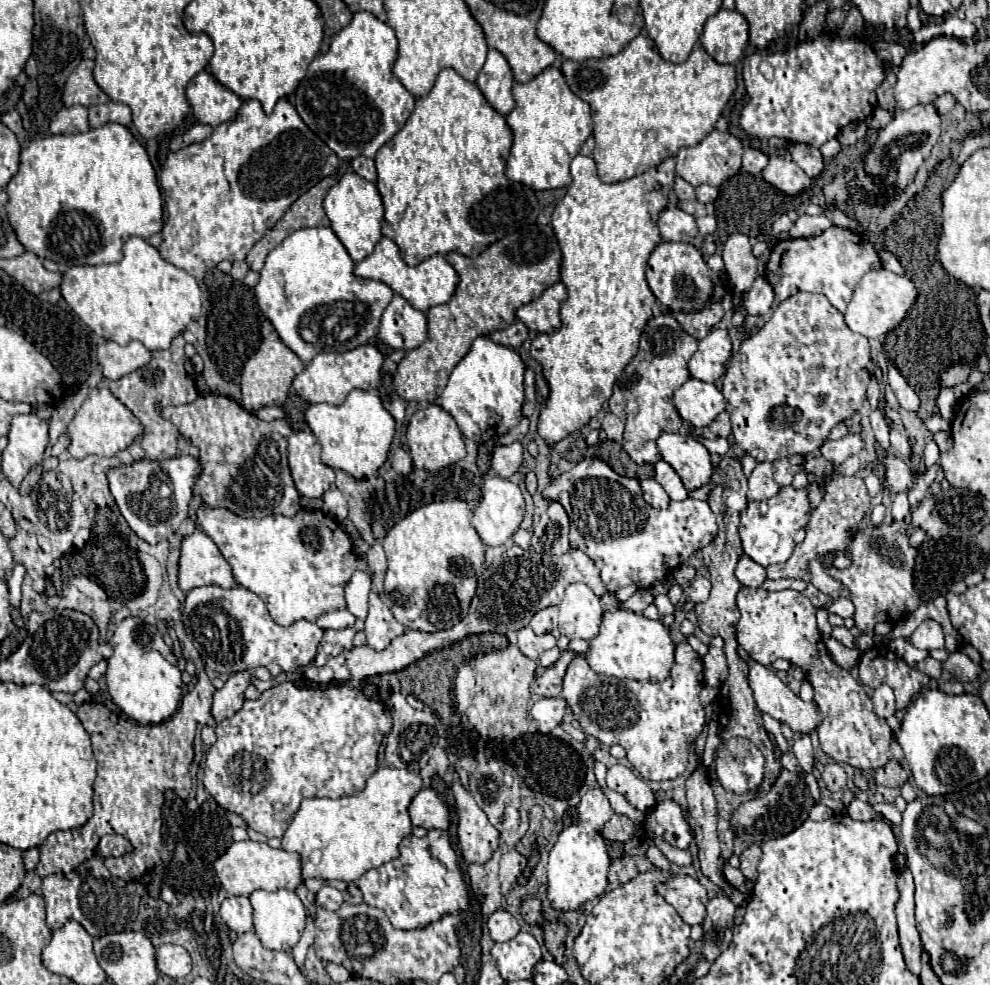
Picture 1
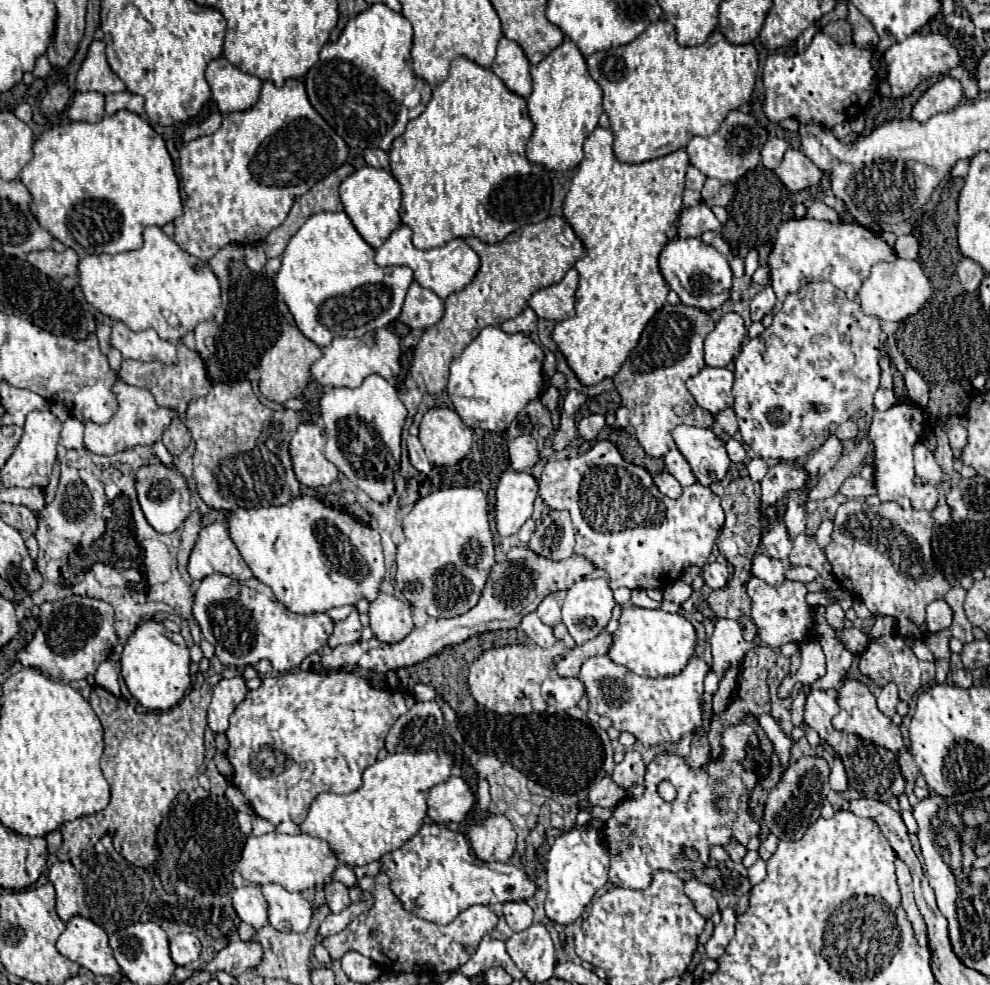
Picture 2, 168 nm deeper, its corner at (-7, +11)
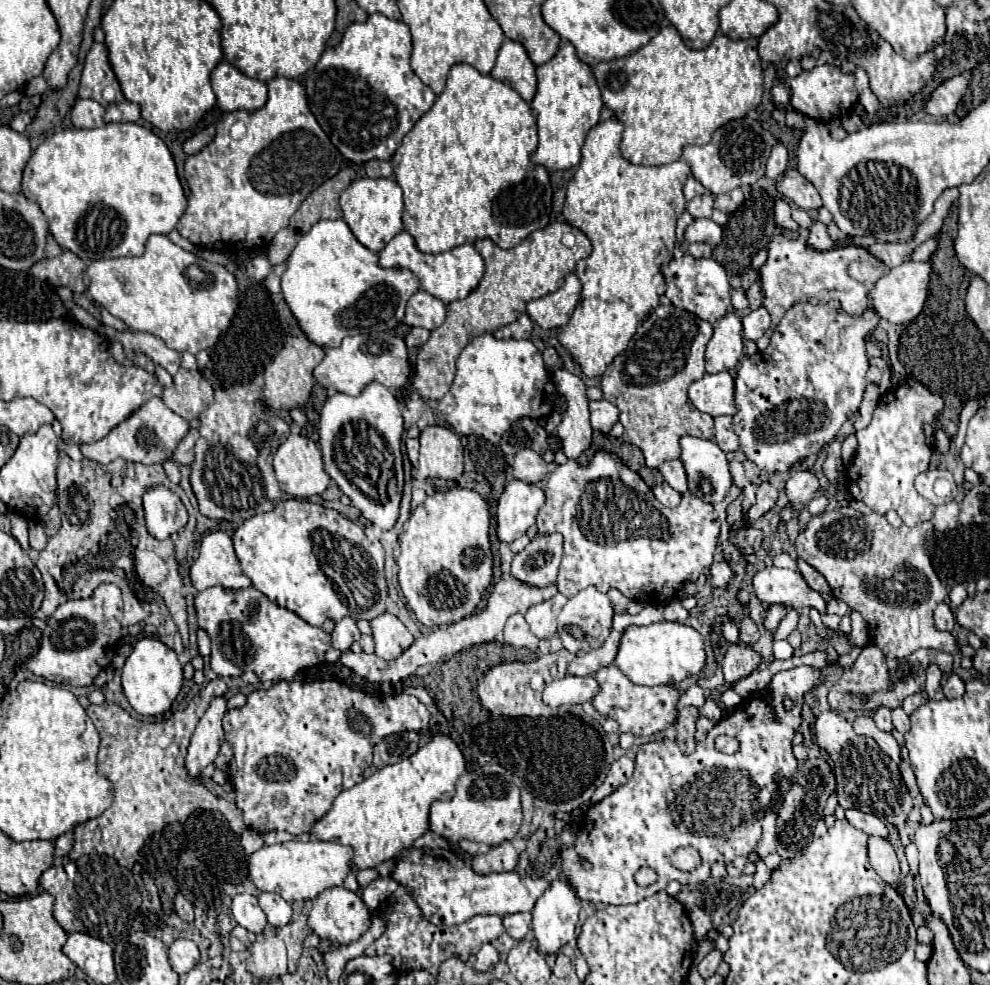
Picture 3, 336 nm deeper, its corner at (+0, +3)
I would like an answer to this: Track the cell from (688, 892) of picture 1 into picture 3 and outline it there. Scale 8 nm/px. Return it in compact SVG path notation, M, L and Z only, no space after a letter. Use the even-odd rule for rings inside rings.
M693 908L693 910L689 912L689 918L691 918L691 924L693 924L695 938L697 938L697 940L707 938L707 932L711 930L711 916L705 914L705 910L701 910L701 908Z

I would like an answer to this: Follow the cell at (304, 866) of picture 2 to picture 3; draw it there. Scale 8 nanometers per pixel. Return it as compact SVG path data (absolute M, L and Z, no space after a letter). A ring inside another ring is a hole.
M309 840L309 842L283 842L273 846L263 846L249 858L249 876L253 884L263 892L281 894L287 902L313 900L331 886L341 886L351 872L353 848L337 842Z

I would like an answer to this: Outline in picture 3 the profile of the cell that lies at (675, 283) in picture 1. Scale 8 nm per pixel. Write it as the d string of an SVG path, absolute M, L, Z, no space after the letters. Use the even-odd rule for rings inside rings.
M679 254L667 266L663 266L663 276L667 280L665 296L671 300L673 306L697 314L701 320L707 320L711 324L727 314L731 306L731 286L725 268L715 260L693 258L691 254Z

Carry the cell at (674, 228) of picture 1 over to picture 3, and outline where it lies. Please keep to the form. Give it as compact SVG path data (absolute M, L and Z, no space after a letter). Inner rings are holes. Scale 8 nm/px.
M697 218L687 228L685 238L687 238L687 242L705 242L705 244L717 246L723 240L723 230L719 224L715 224L709 218Z

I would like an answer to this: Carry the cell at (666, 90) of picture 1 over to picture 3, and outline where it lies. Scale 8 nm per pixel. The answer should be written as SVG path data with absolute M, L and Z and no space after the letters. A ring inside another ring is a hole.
M673 26L659 30L647 46L627 58L595 64L593 74L601 88L605 106L611 108L613 114L625 124L621 154L629 162L643 166L675 162L681 158L685 146L707 144L717 128L721 128L729 120L743 118L749 110L757 108L763 94L763 68L757 54L757 38L731 40L723 34L717 34L711 46L707 46L705 50L693 50L685 46Z

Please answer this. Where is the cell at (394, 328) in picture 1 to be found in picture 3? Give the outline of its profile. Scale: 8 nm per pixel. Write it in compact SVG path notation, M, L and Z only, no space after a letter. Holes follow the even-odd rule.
M415 292L409 298L407 312L405 312L405 324L407 326L419 326L427 330L435 330L445 322L447 304L429 292Z

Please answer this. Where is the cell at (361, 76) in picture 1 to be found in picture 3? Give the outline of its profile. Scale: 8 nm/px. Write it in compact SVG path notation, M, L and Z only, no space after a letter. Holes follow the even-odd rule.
M371 14L363 24L351 24L343 40L337 48L329 48L323 52L321 60L313 70L305 74L305 90L309 98L309 108L319 120L321 128L327 132L331 142L339 148L339 152L355 162L365 164L369 160L391 160L395 150L399 148L403 136L415 126L415 122L431 110L437 94L425 86L419 76L411 70L411 34L409 26L401 20L391 20L383 14Z

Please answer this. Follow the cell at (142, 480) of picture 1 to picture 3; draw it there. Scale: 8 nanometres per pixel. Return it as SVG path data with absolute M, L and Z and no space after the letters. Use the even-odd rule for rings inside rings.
M155 486L145 492L143 508L147 518L147 530L157 540L165 540L179 532L187 524L187 510L177 494L169 488Z

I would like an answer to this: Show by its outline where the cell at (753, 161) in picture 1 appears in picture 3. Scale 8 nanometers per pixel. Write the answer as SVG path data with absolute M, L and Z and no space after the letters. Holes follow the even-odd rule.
M777 144L771 150L771 156L767 160L767 178L779 178L789 166L789 152L783 144Z

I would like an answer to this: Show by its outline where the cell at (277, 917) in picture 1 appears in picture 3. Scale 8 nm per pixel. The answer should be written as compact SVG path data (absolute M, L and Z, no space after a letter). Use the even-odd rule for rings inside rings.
M263 892L259 896L259 906L267 914L267 920L271 926L285 926L291 922L291 906L279 896L271 892Z

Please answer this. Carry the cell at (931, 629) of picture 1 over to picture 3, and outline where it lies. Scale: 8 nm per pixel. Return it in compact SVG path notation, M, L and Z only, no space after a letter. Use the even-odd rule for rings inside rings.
M941 602L937 608L935 608L935 626L939 630L953 630L955 626L955 614L951 612L949 604L947 602Z

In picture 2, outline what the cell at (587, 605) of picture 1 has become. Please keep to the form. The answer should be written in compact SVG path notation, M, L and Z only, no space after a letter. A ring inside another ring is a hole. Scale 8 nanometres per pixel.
M578 580L566 592L566 600L562 606L564 624L576 644L598 636L610 622L614 606L616 602L606 580Z

